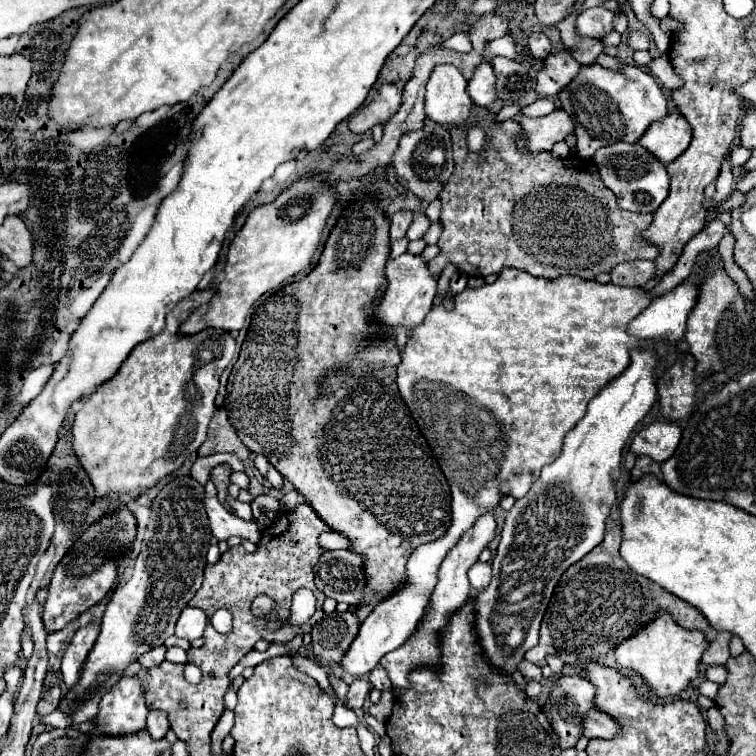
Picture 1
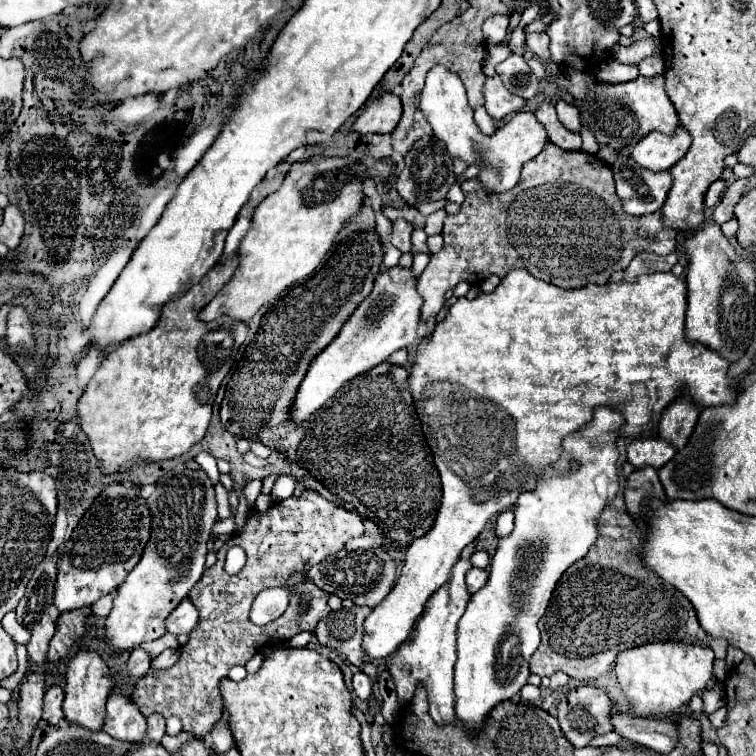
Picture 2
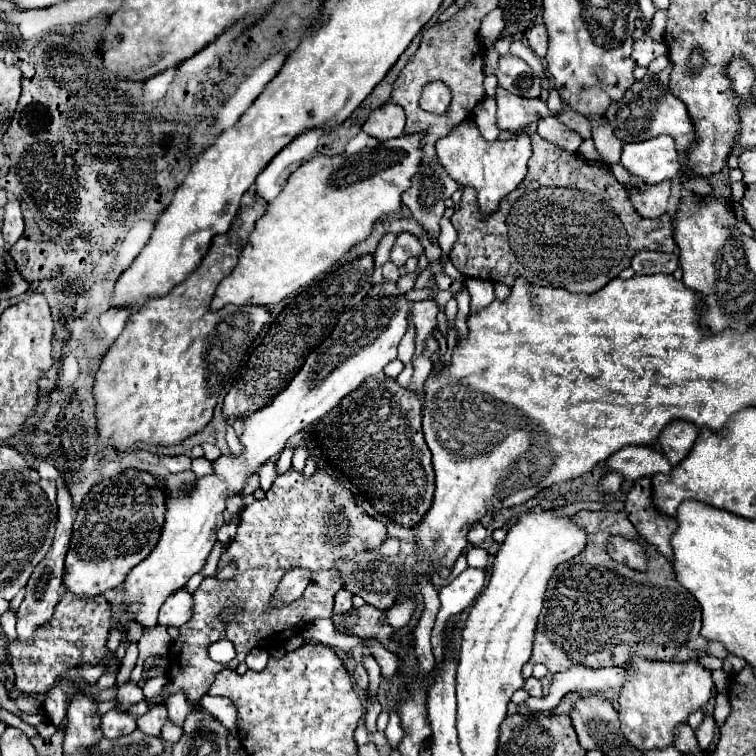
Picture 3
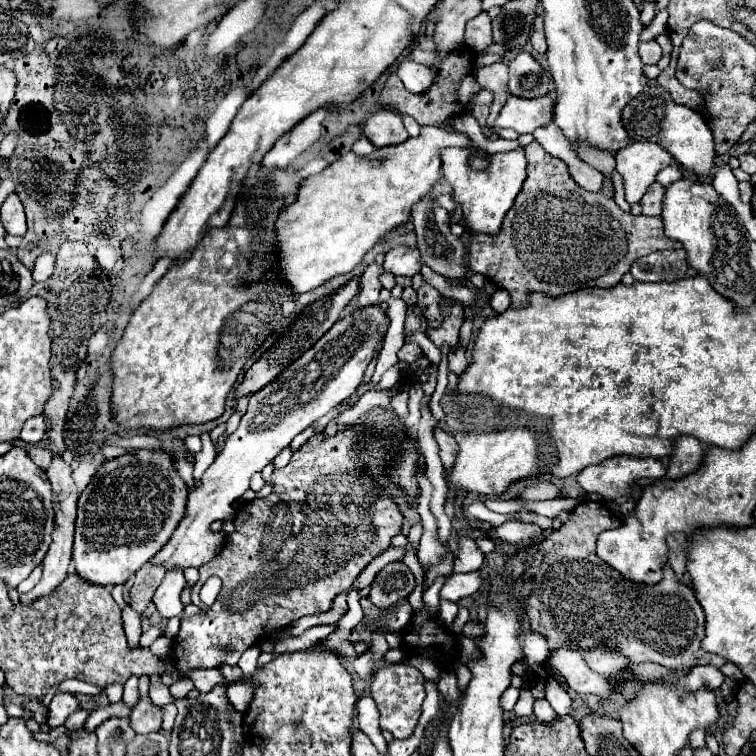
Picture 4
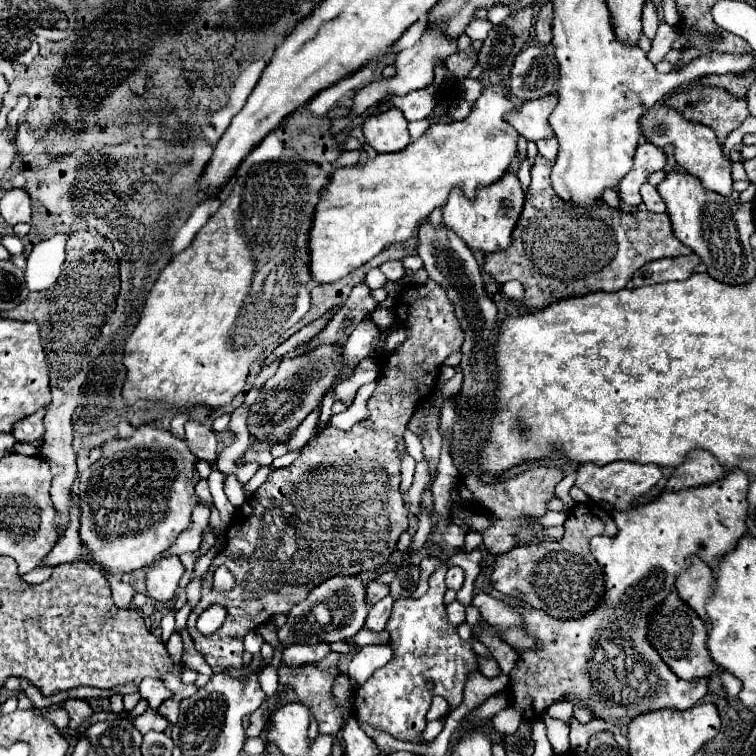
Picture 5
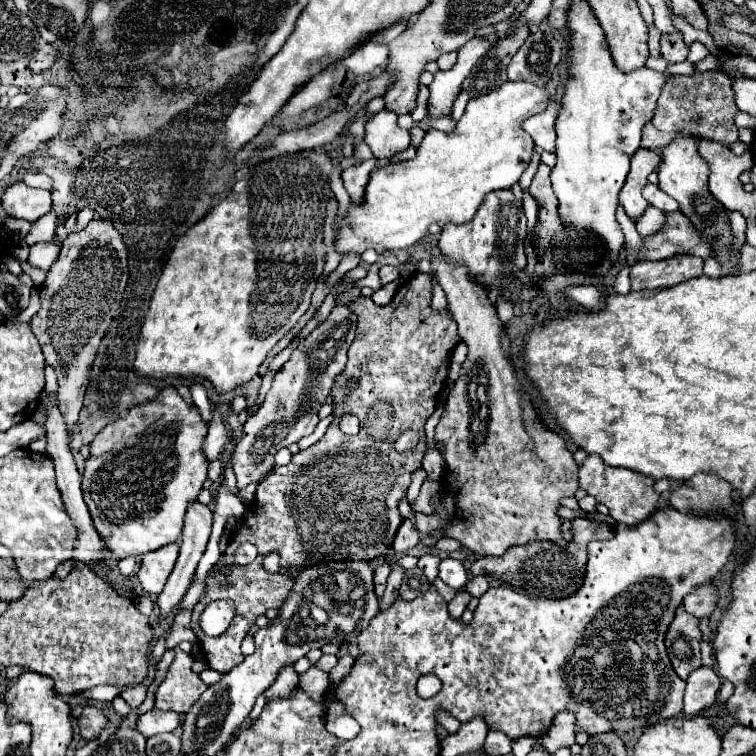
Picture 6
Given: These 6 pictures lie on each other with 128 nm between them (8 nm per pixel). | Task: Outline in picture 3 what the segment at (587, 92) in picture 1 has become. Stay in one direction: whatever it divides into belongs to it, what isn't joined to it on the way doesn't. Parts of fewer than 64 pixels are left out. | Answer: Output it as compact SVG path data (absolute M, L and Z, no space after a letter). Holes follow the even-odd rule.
M670 62L666 70L662 70L660 74L648 74L642 80L634 82L624 98L620 102L610 104L606 118L608 124L614 128L614 134L622 140L622 142L644 142L644 140L652 140L658 134L666 134L672 136L676 142L676 150L680 154L686 156L686 152L690 152L690 148L694 146L694 124L692 118L688 114L688 108L682 100L678 100L668 86L668 74L672 71L673 65Z

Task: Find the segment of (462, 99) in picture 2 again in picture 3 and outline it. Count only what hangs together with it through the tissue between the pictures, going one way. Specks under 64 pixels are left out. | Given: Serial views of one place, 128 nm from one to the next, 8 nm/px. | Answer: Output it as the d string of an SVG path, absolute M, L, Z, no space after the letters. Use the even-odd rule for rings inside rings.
M430 82L424 88L424 94L420 98L420 106L424 110L442 114L442 112L446 112L448 104L450 104L450 90L446 88L446 84L442 84L442 82ZM462 122L454 126L448 136L436 142L436 156L450 178L454 178L460 186L470 186L476 190L480 216L492 216L500 202L524 180L526 162L532 156L532 148L528 134L518 134L506 142L486 142L474 122Z

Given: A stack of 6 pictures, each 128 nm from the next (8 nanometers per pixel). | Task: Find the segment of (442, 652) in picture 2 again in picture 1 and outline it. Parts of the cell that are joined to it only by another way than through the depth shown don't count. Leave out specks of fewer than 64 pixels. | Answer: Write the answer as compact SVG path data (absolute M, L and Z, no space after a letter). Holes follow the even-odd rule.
M484 514L476 520L476 524L460 538L460 542L452 548L452 552L448 554L448 558L444 558L442 566L440 566L440 572L438 572L438 584L432 592L432 598L430 598L430 604L424 612L424 618L420 620L416 632L400 646L396 648L394 652L388 652L382 660L380 660L380 666L388 672L390 680L392 680L392 686L398 689L405 689L410 686L408 675L410 672L414 672L416 668L428 668L428 670L436 670L440 672L442 668L442 648L440 648L440 632L442 628L448 624L450 616L456 614L466 602L468 598L472 596L472 588L470 588L470 582L468 582L468 568L478 560L480 552L486 548L486 544L494 538L494 530L496 530L496 520L494 520L494 514Z

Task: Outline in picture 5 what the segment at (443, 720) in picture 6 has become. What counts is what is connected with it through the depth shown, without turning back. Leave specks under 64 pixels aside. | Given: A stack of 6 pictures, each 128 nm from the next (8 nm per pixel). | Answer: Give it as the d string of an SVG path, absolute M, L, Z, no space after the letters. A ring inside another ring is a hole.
M436 696L436 698L432 700L432 706L430 706L428 714L426 714L426 720L440 720L440 718L446 718L448 712L450 712L448 702L446 702L444 698Z

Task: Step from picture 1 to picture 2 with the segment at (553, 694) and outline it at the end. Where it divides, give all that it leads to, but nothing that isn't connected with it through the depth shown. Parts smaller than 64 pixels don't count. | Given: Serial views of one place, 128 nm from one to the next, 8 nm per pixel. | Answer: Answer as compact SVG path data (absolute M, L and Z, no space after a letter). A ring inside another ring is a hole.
M596 686L572 688L558 706L558 720L564 736L584 748L592 738L612 732L612 702Z

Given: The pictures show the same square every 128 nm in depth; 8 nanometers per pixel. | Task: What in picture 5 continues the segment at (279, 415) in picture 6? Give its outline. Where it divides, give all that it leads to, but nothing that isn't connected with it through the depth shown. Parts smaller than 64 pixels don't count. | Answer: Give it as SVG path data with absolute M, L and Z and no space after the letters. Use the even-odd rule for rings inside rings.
M362 282L358 284L344 306L340 306L326 328L316 334L308 344L296 348L290 356L302 356L304 352L312 352L312 348L320 348L320 344L340 344L344 346L348 336L354 332L354 328L364 320L366 312L372 312L376 308L376 300L370 296L368 286ZM262 444L262 446L266 446L266 448L260 448L260 450L256 450L256 452L252 452L252 448L248 448L248 450L244 452L244 456L248 456L248 460L238 460L236 464L238 464L238 466L244 466L244 464L248 464L248 462L256 462L256 464L260 464L260 466L270 464L270 462L274 460L272 454L270 454L270 448L268 448L268 444ZM230 474L230 476L226 478L226 482L224 482L224 492L226 492L228 500L235 508L240 508L246 500L246 497L241 497L242 484L238 482L238 478L236 478L234 474Z

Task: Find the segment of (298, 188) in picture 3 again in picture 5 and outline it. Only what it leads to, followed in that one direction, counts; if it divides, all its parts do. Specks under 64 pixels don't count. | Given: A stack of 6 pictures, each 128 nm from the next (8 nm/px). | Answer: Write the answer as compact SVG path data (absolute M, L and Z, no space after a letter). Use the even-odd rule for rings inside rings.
M506 86L486 88L474 102L468 118L452 124L432 124L422 138L408 144L402 152L380 154L374 160L368 160L364 166L338 168L332 174L330 184L320 192L320 204L316 206L314 214L314 226L310 232L312 280L322 284L336 282L358 266L366 264L388 244L408 242L418 232L422 220L426 220L434 208L446 204L452 188L460 188L468 200L474 200L480 186L498 182L518 154L518 132L512 130L512 126L504 120L504 116L516 108L518 104L512 100Z

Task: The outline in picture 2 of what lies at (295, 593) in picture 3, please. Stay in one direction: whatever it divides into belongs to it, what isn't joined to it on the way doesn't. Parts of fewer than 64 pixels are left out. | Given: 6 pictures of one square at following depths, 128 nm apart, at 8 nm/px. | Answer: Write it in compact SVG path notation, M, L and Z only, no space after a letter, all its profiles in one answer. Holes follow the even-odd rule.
M384 546L380 548L368 548L368 550L342 550L336 552L328 558L324 558L322 562L318 562L316 566L312 566L310 570L304 572L306 580L314 582L316 586L320 586L322 590L326 590L328 594L336 594L340 598L350 598L354 600L354 604L360 606L378 606L392 590L394 582L396 582L396 560L388 554L388 550ZM292 584L262 590L252 604L250 620L254 624L268 624L268 622L276 620L280 614L284 614L284 610L288 608L288 602L290 602L290 588L292 588Z

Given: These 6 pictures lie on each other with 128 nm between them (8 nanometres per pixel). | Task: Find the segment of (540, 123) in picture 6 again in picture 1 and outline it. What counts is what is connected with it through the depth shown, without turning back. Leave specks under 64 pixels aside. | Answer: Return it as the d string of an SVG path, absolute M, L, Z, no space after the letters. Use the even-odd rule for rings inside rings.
M482 62L476 70L472 80L468 82L468 94L474 100L474 104L482 108L490 108L498 102L496 98L496 76L490 64Z

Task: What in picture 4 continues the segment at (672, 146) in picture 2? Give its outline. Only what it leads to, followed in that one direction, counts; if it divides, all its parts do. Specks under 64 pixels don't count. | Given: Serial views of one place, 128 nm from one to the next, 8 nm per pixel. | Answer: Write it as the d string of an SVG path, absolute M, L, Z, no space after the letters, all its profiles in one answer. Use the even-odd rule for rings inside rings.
M632 142L620 156L616 156L616 170L624 178L624 192L628 204L638 204L650 186L656 180L656 174L672 164L672 156L658 144L652 142Z

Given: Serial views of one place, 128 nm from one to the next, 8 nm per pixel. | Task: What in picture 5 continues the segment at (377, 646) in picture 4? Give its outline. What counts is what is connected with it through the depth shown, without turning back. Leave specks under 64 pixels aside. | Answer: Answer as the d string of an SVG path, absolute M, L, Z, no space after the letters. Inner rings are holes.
M388 594L386 598L382 598L376 606L370 608L370 614L366 618L366 628L374 630L374 632L382 632L384 630L384 624L392 612L392 604L394 604L394 598Z

